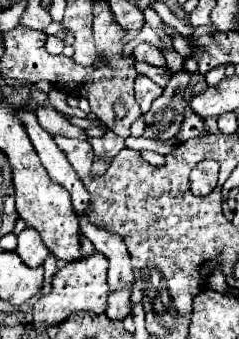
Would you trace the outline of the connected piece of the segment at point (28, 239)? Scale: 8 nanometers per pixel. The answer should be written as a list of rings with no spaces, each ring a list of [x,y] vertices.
[[[25,228],[19,236],[19,244],[17,244],[17,254],[21,256],[21,260],[27,264],[27,266],[39,266],[45,262],[49,250],[47,246],[43,244],[39,232],[35,232],[33,228]]]

